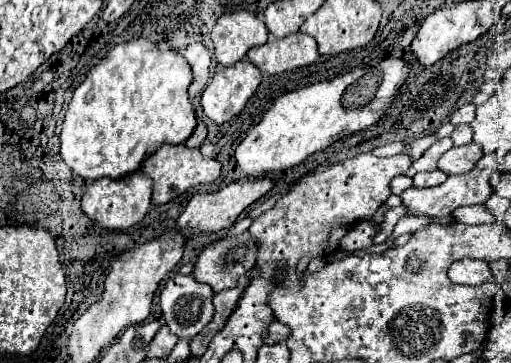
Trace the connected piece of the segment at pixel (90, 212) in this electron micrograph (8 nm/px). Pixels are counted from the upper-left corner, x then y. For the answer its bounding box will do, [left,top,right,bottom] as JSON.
[82,171,152,231]

